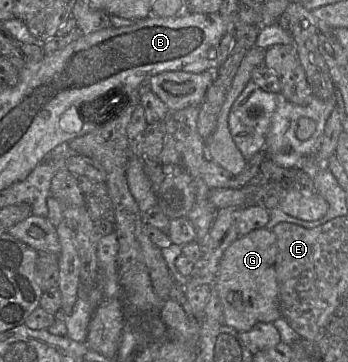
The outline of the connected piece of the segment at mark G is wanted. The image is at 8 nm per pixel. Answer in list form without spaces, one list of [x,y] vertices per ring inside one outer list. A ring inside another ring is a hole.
[[[260,228],[240,236],[225,251],[212,288],[223,305],[225,325],[237,332],[281,318],[280,292],[276,278],[277,237],[272,229]]]

